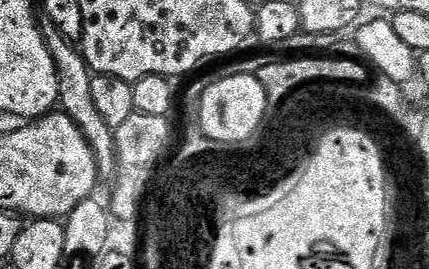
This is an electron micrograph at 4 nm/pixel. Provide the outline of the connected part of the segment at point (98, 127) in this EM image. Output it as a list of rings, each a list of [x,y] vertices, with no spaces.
[[[45,19],[40,22],[41,34],[47,43],[47,51],[51,51],[51,59],[57,68],[57,78],[61,84],[61,96],[59,98],[60,112],[66,113],[83,131],[93,154],[97,159],[97,171],[102,178],[116,178],[117,175],[117,147],[113,138],[114,129],[103,121],[103,115],[95,107],[95,98],[91,95],[91,83],[94,74],[85,62],[85,56],[81,54],[80,48],[74,42],[68,41],[51,23]]]

